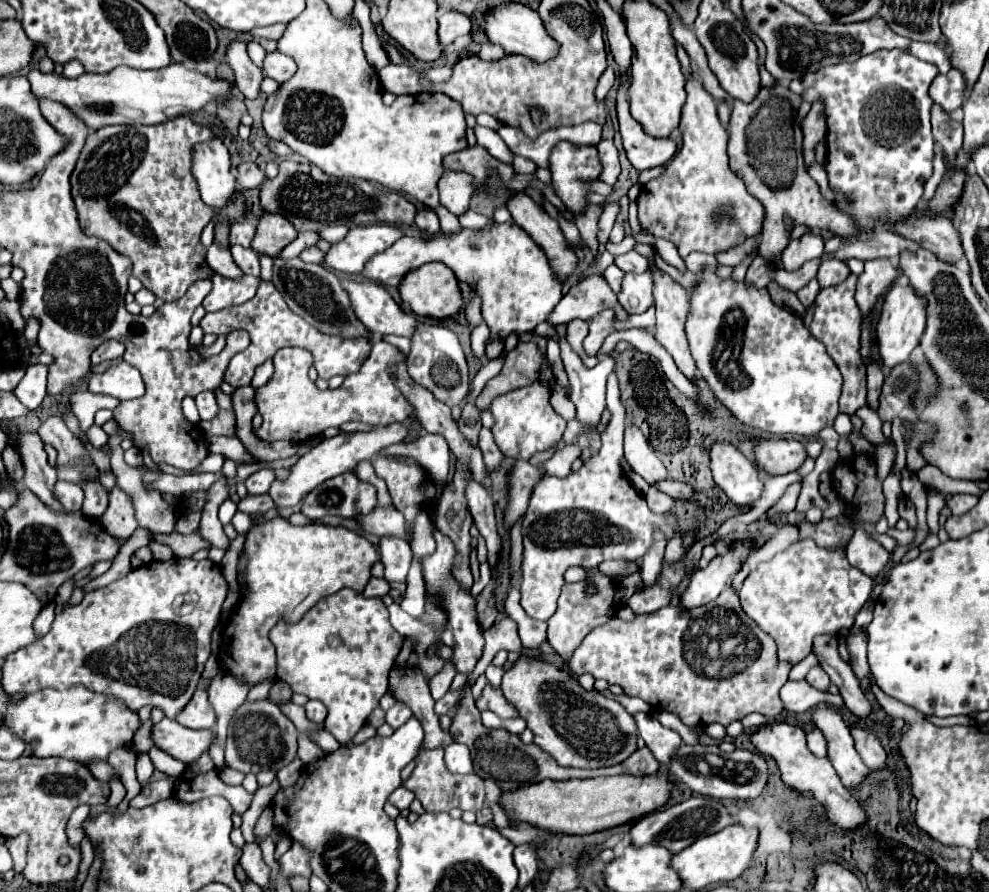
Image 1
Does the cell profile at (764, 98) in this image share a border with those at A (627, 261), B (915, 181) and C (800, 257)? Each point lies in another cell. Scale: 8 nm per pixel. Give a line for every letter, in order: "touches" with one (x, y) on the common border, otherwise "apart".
A: apart
B: touches (849, 215)
C: touches (784, 248)

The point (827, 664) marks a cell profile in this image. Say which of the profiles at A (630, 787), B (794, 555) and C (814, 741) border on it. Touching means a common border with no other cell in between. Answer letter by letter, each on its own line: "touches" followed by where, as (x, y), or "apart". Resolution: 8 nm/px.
A: apart
B: touches (819, 635)
C: apart

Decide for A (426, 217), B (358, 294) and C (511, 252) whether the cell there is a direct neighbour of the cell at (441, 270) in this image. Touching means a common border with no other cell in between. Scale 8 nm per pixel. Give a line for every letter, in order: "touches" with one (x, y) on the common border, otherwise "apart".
A: apart
B: touches (415, 315)
C: touches (428, 262)

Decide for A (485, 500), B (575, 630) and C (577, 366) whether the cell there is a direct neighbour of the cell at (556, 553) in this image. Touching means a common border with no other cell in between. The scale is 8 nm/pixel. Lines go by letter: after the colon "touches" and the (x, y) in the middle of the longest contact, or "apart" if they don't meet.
A: apart
B: touches (556, 603)
C: touches (606, 390)

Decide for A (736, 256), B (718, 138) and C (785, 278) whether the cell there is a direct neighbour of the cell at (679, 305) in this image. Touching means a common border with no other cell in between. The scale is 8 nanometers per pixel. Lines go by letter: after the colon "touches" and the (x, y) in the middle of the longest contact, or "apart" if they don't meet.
A: apart
B: apart
C: apart

